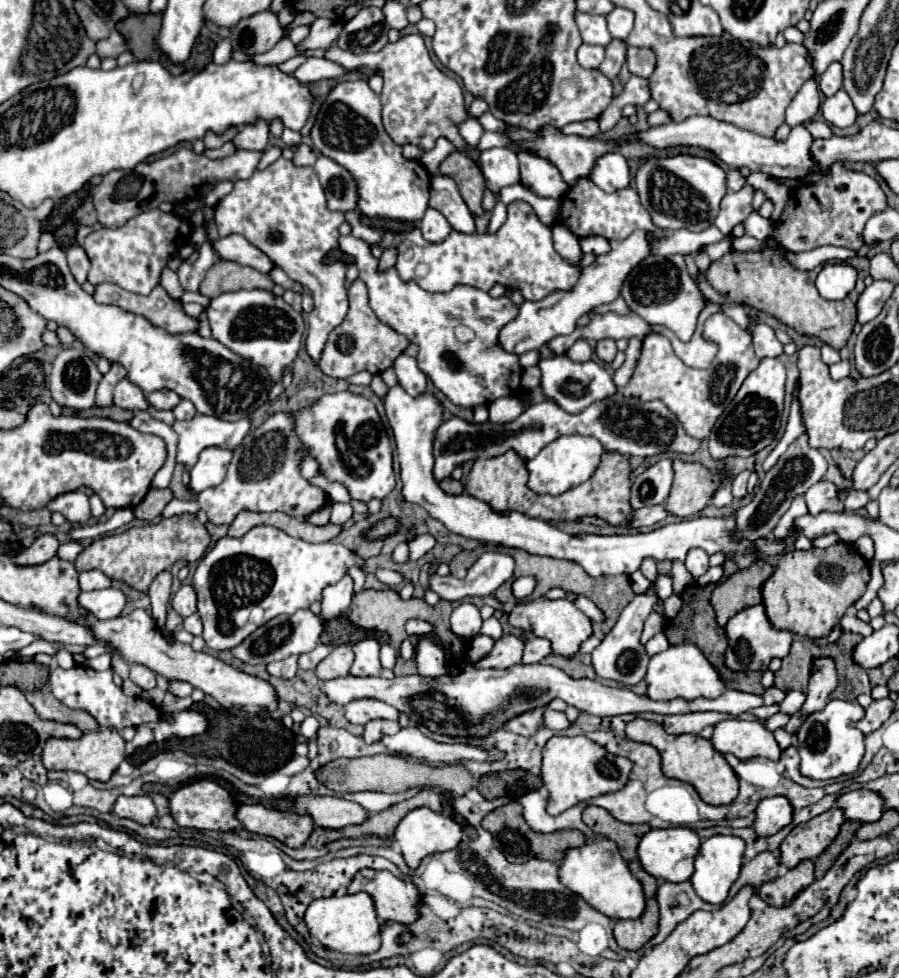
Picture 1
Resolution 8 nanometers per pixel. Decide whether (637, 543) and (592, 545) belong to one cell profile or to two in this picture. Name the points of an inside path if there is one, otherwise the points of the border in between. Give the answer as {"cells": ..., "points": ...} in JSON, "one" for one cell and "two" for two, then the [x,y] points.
{"cells":"one","points":[[614,543]]}

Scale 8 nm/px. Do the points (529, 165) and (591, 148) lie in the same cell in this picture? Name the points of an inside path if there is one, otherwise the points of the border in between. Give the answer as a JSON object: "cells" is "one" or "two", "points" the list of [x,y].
{"cells":"two","points":[[517,151],[533,152],[543,159],[548,159],[552,164],[556,165],[557,171],[560,171],[564,182],[569,187]]}

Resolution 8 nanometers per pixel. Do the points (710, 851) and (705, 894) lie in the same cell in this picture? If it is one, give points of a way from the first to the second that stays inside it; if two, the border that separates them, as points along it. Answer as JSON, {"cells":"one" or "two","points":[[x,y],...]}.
{"cells":"one","points":[[705,873]]}

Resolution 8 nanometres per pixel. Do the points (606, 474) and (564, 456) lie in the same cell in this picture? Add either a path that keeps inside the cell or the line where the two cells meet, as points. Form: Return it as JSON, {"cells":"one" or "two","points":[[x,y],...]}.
{"cells":"two","points":[[556,496],[565,494],[568,490],[590,480],[598,469],[602,454],[605,451]]}

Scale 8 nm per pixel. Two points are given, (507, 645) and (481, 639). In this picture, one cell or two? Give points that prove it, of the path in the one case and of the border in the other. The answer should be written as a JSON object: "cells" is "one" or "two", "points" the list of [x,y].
{"cells":"two","points":[[468,658],[472,662],[477,662],[480,658],[482,658],[482,656],[487,656],[494,647],[495,639]]}

